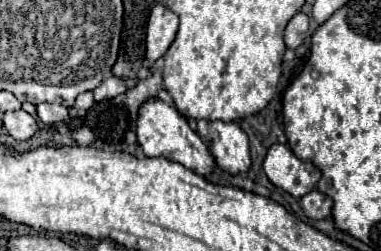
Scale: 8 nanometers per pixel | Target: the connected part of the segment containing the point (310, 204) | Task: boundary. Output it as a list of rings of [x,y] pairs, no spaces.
[[[312,190],[310,194],[306,194],[302,198],[302,210],[312,220],[328,218],[332,214],[332,198],[318,192],[318,190]]]

